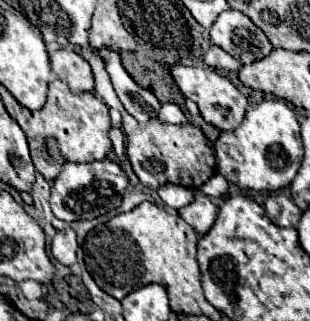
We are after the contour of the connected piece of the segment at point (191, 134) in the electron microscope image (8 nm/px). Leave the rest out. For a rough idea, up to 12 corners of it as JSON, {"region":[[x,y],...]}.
{"region":[[123,116],[127,156],[145,186],[201,188],[213,152],[193,124]]}

